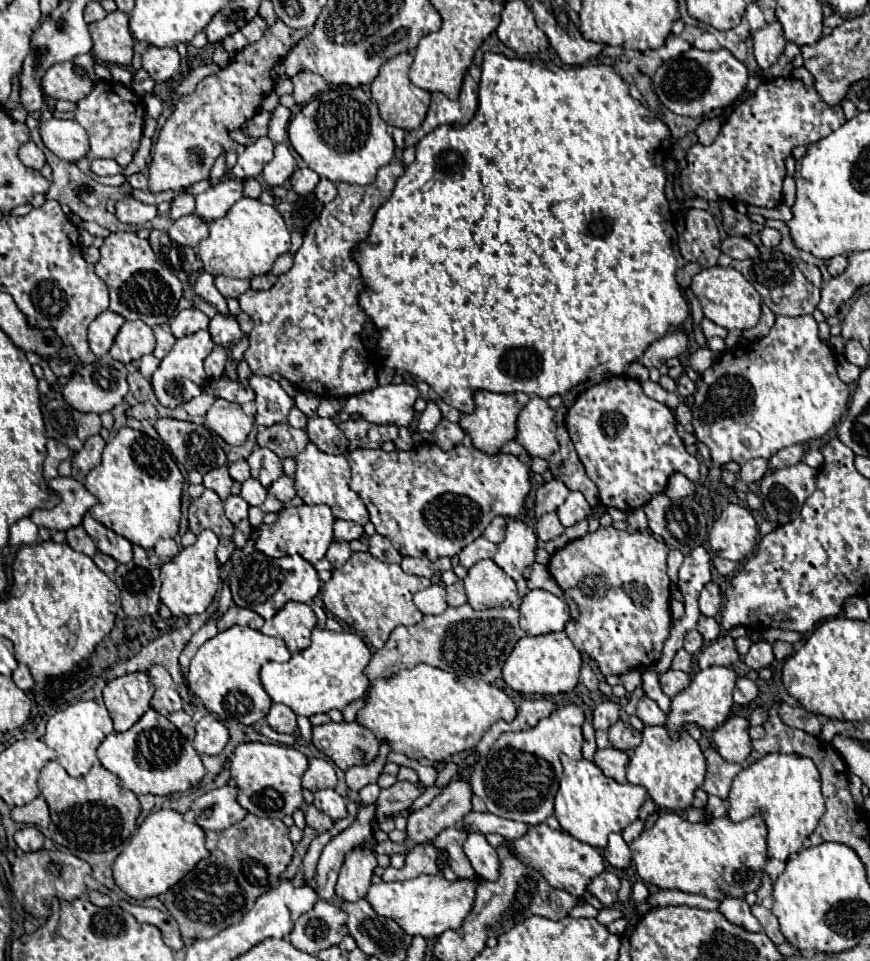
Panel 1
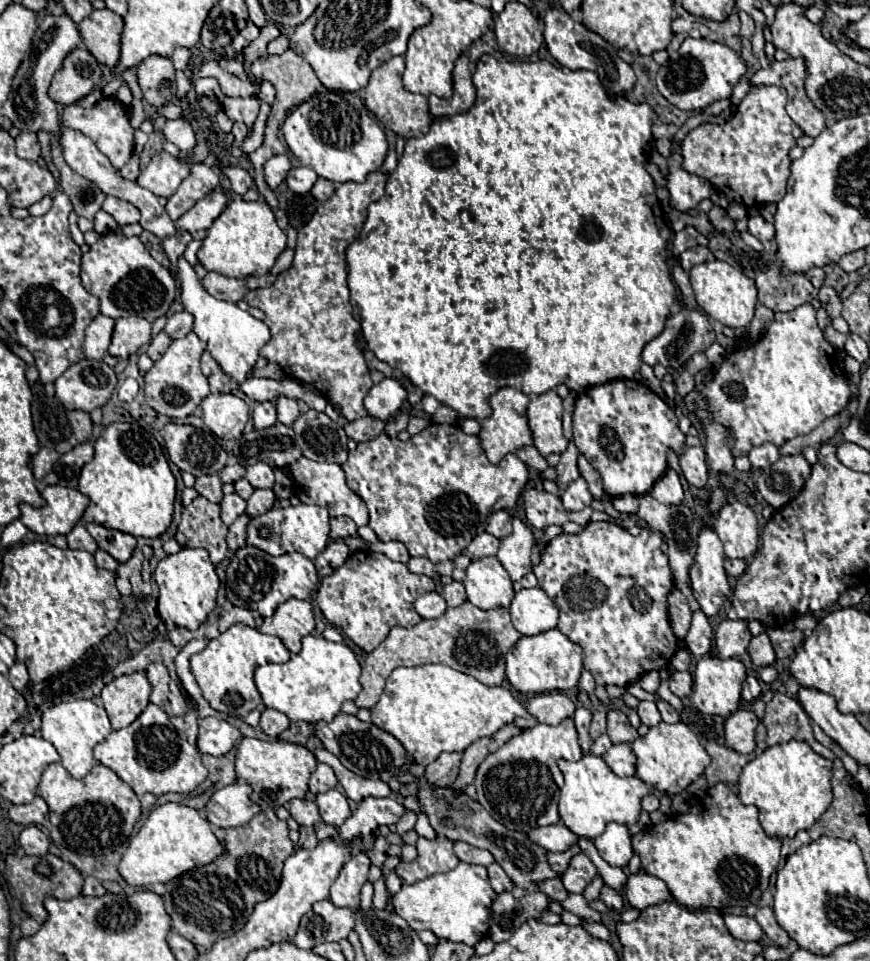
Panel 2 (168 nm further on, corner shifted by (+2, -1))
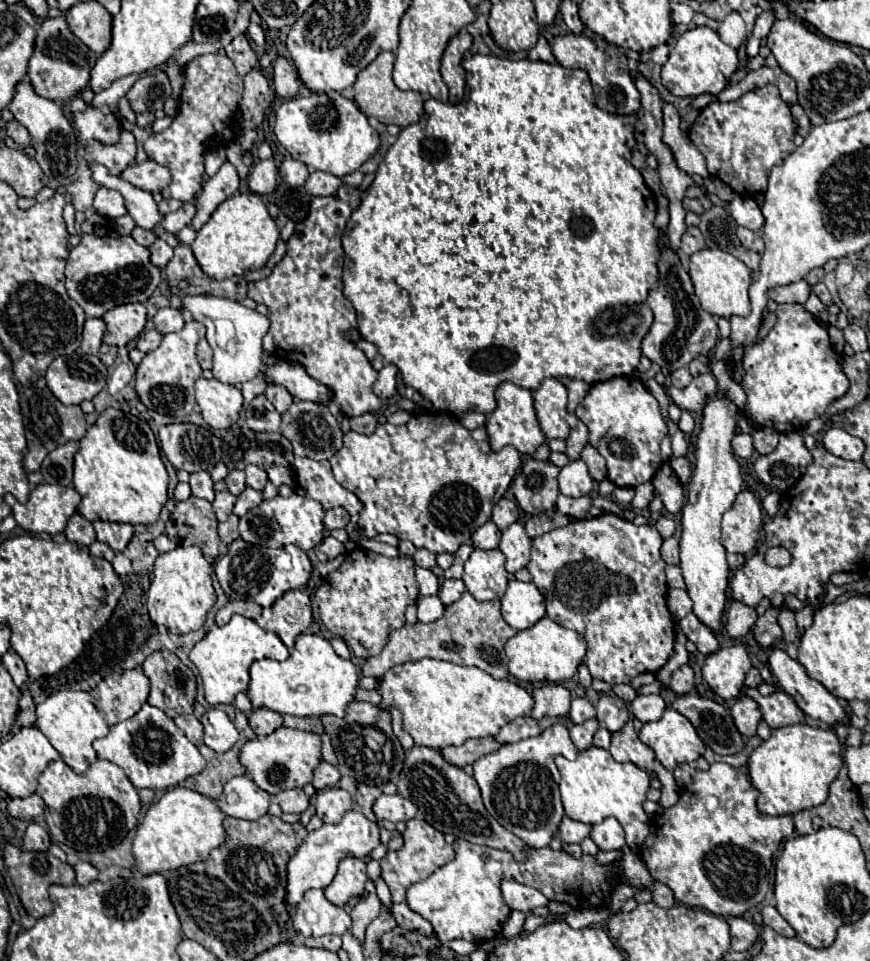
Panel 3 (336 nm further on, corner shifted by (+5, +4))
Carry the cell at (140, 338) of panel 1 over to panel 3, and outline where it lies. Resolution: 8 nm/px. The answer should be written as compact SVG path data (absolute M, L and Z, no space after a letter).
M127 303L107 311L103 321L107 325L103 341L111 347L125 347L143 331L147 323L147 311L141 303Z

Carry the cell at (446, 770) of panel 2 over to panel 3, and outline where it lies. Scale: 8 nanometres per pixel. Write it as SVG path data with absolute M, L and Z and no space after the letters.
M483 737L483 739L469 739L461 747L445 747L441 749L441 755L445 761L457 767L465 767L475 763L479 757L497 751L501 745L493 737Z

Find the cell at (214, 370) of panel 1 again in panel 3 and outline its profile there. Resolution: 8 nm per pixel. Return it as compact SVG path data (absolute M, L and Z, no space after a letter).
M201 339L199 345L197 345L197 359L199 359L199 365L201 365L203 369L211 369L211 357L213 357L213 351L211 351L209 343L207 343L205 339Z

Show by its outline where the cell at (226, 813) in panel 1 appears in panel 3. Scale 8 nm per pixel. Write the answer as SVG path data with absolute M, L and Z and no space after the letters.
M241 775L225 783L217 799L217 807L229 817L253 821L267 813L269 799L271 795L257 787L249 775Z

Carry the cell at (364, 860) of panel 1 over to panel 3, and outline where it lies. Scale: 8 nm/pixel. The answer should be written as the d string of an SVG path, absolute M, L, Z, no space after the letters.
M345 857L339 863L339 871L337 871L335 879L325 889L325 897L331 903L343 907L351 899L363 895L365 881L367 881L365 861L363 859L357 859L357 857Z

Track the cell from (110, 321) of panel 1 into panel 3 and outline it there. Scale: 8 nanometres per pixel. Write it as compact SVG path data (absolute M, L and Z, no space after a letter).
M87 319L83 329L83 343L81 351L89 355L99 355L99 347L105 335L105 321L103 319Z

